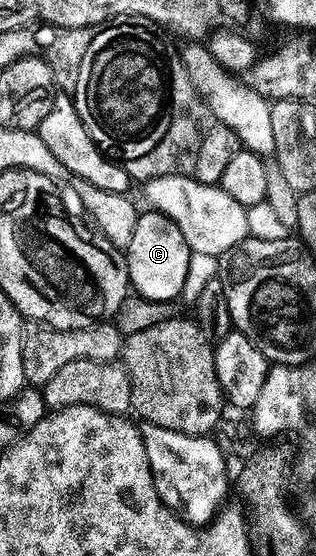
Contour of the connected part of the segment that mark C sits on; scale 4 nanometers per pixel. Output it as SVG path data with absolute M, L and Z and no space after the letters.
M147 211L138 220L133 240L126 252L129 283L135 293L152 302L177 301L186 284L191 251L181 228L159 211Z

